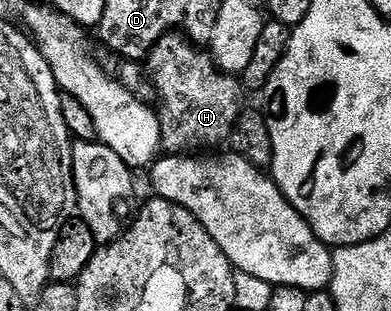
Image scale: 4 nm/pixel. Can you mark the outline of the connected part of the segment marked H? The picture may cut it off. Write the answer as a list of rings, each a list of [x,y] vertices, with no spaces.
[[[183,33],[166,34],[156,42],[154,49],[149,53],[146,71],[150,76],[151,86],[152,83],[156,86],[156,95],[160,98],[160,142],[165,152],[179,156],[185,153],[200,153],[205,150],[203,147],[216,149],[220,147],[219,143],[227,144],[231,140],[234,125],[246,107],[246,91],[237,76],[228,75],[217,67],[215,59],[207,50],[201,49]]]

